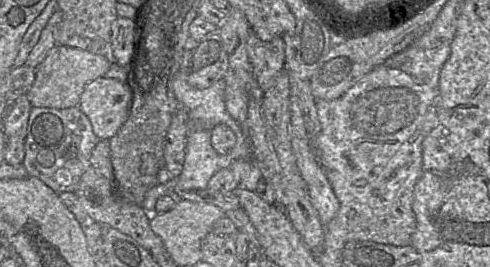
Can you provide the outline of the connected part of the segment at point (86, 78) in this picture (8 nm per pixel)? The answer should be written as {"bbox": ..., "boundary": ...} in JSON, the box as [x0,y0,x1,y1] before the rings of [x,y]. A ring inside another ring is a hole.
{"bbox":[26,45,112,109],"boundary":[[[66,45],[52,47],[35,71],[35,78],[26,92],[32,107],[64,109],[77,106],[87,84],[102,77],[112,63],[104,56]]]}

